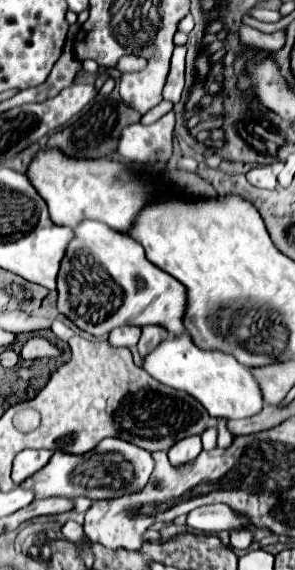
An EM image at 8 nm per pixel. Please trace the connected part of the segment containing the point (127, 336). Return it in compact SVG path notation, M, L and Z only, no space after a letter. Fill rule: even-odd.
M125 325L125 327L117 327L109 333L109 343L113 343L115 347L135 347L139 337L141 337L141 327Z

